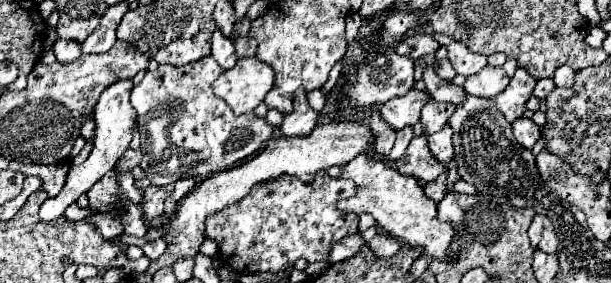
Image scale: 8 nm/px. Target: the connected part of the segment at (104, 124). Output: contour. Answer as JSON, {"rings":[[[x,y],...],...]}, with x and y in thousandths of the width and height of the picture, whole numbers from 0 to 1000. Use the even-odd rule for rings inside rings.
{"rings":[[[191,283],[178,311],[172,311],[165,325],[165,346],[162,346],[162,360],[155,375],[155,445],[159,452],[155,452],[155,509],[152,509],[152,530],[149,530],[146,558],[136,580],[113,594],[113,622],[106,636],[106,664],[90,700],[77,700],[67,721],[67,742],[64,742],[67,784],[87,784],[87,777],[100,770],[103,749],[106,749],[106,735],[116,728],[119,714],[126,714],[126,700],[133,686],[139,686],[159,636],[165,636],[169,615],[175,615],[178,601],[185,601],[188,594],[188,572],[211,523],[218,438],[224,424],[224,396],[221,396],[221,382],[211,360],[214,318],[218,318],[218,290],[214,283]]]}

